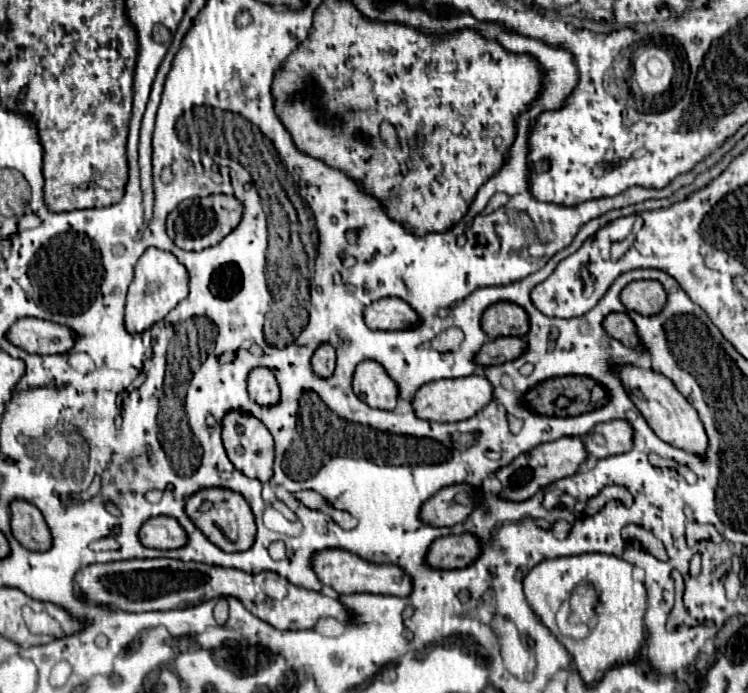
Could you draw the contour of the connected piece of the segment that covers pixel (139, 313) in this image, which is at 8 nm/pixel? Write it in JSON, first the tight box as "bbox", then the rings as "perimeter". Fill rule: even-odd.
{"bbox":[124,248,188,334],"perimeter":[[[148,248],[136,268],[134,268],[134,280],[128,288],[126,298],[126,314],[124,324],[130,334],[140,334],[148,328],[152,328],[156,322],[164,320],[164,316],[188,296],[188,272],[186,268],[170,254],[158,248]]]}

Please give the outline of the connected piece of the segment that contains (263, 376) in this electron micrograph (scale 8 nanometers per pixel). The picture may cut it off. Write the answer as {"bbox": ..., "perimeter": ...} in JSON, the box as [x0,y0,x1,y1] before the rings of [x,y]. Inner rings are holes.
{"bbox":[248,366,280,406],"perimeter":[[[264,366],[254,368],[248,374],[248,394],[254,402],[258,402],[262,406],[276,404],[280,398],[280,388],[278,388],[274,374]]]}

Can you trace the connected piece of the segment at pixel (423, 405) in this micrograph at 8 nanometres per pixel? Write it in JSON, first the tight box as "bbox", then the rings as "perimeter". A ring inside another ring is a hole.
{"bbox":[412,374,492,422],"perimeter":[[[472,374],[466,378],[454,378],[454,380],[436,380],[428,382],[418,388],[418,392],[412,398],[412,408],[414,414],[420,420],[428,422],[460,422],[470,416],[474,416],[484,404],[490,402],[492,396],[492,386],[488,384],[486,376],[482,374]]]}

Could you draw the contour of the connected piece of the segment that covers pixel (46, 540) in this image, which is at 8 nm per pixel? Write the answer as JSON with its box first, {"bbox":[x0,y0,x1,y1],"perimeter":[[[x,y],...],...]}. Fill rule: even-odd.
{"bbox":[10,500,52,550],"perimeter":[[[26,500],[10,502],[10,524],[14,538],[28,550],[50,548],[52,544],[50,530],[42,518],[42,512],[34,504]]]}

